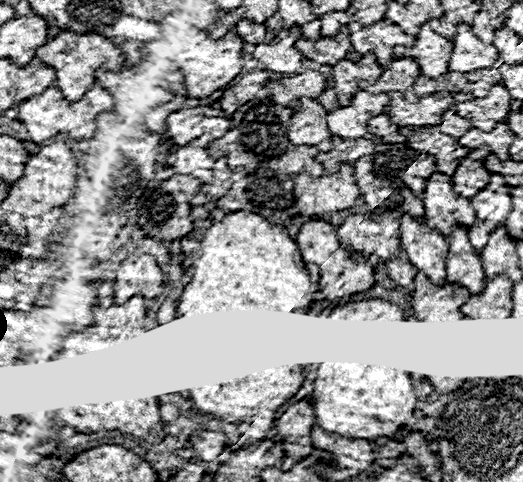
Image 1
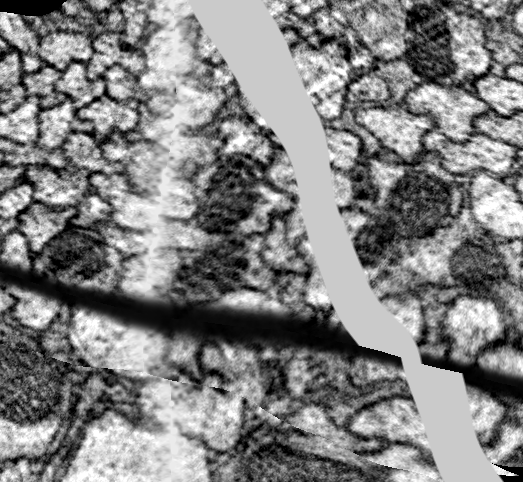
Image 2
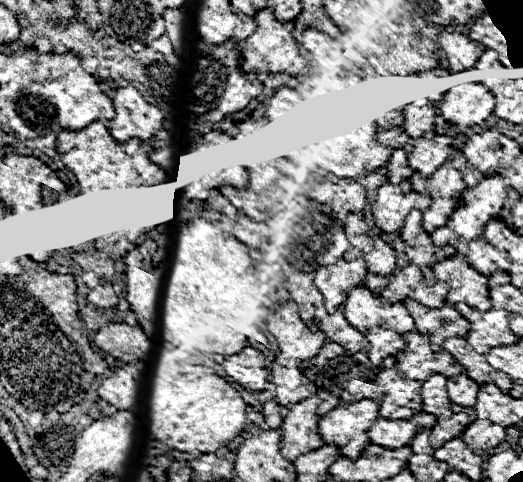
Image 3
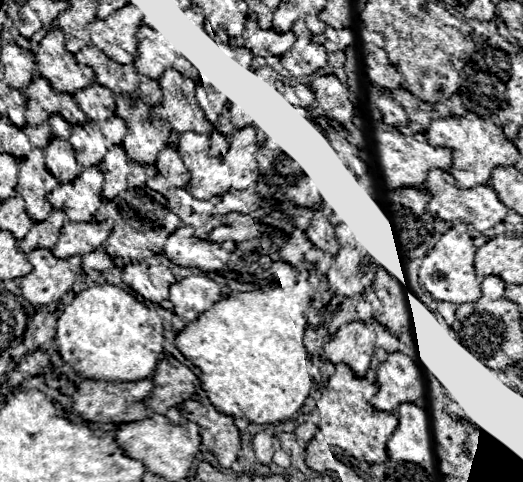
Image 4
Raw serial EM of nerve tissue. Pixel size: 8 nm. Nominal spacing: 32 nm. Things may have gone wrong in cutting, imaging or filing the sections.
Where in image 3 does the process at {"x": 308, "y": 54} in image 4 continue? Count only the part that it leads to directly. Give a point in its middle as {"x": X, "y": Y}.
{"x": 389, "y": 207}

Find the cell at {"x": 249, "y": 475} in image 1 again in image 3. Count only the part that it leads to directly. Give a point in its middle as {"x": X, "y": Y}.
{"x": 124, "y": 343}

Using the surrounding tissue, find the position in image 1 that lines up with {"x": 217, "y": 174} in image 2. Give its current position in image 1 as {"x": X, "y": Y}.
{"x": 274, "y": 111}

